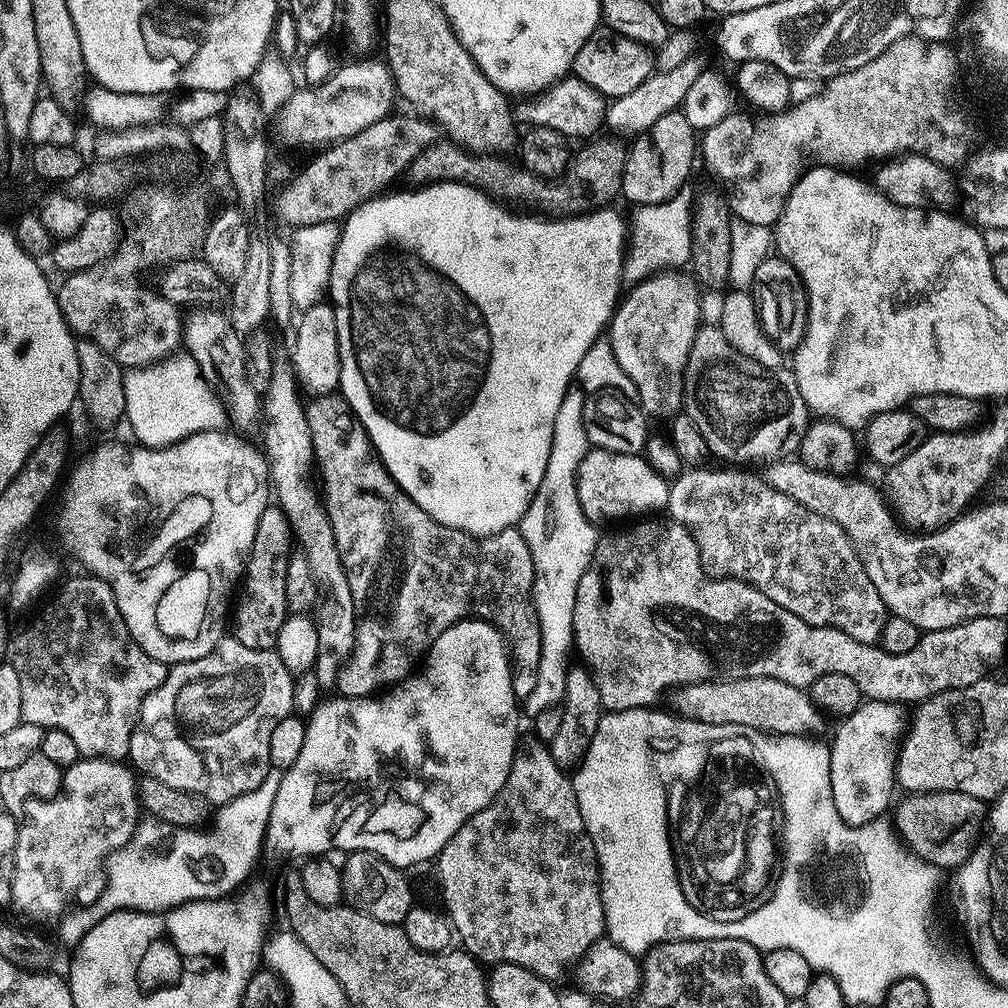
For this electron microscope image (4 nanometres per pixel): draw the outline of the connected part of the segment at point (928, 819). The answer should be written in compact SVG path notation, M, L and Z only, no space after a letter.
M922 792L903 798L905 800L900 805L895 805L894 828L915 855L940 870L956 870L968 861L986 828L985 801L961 792Z

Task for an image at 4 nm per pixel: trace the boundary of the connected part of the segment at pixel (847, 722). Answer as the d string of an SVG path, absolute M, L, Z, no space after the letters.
M865 699L854 714L843 717L836 728L836 737L830 740L832 753L830 754L830 782L833 788L834 805L842 818L857 828L863 824L868 824L872 820L879 820L885 815L884 811L893 803L892 787L897 787L896 762L898 759L898 749L902 743L902 737L906 732L906 716L904 720L905 705L891 704L881 700Z

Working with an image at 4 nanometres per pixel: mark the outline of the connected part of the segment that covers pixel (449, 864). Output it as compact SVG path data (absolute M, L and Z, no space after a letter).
M531 738L532 740L528 740L519 745L517 747L516 753L514 754L514 758L512 759L512 765L510 766L510 774L506 774L506 786L502 786L502 790L497 796L493 797L490 802L490 806L486 806L482 810L478 810L478 814L474 814L473 816L467 817L464 823L457 827L456 831L449 835L448 841L446 842L446 846L441 848L440 854L438 857L438 863L440 863L440 886L444 890L444 902L448 906L446 909L446 915L454 929L455 935L458 937L459 943L460 940L462 943L463 951L467 952L468 955L476 957L477 961L481 965L484 966L495 966L497 964L517 964L518 966L522 966L526 970L530 970L534 974L538 974L543 980L549 982L556 982L556 979L559 978L560 974L564 970L564 966L566 963L574 962L578 960L581 956L583 956L591 944L601 939L605 935L606 929L604 926L604 899L602 898L602 894L600 893L600 863L598 862L598 858L596 857L596 851L594 850L594 842L590 838L590 834L586 830L586 826L584 825L584 819L582 818L582 810L578 810L578 798L574 794L574 790L572 789L572 781L570 779L569 773L560 769L557 764L554 762L554 758L552 757L552 749L549 747L545 741L539 738Z

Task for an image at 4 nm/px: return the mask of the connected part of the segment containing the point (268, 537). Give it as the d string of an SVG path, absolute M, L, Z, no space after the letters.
M279 506L264 508L262 518L258 518L258 530L254 534L252 549L246 557L246 571L242 576L244 593L240 596L240 605L234 608L234 639L242 642L242 646L275 649L278 630L289 615L286 606L286 570L293 552L294 537L286 514Z

